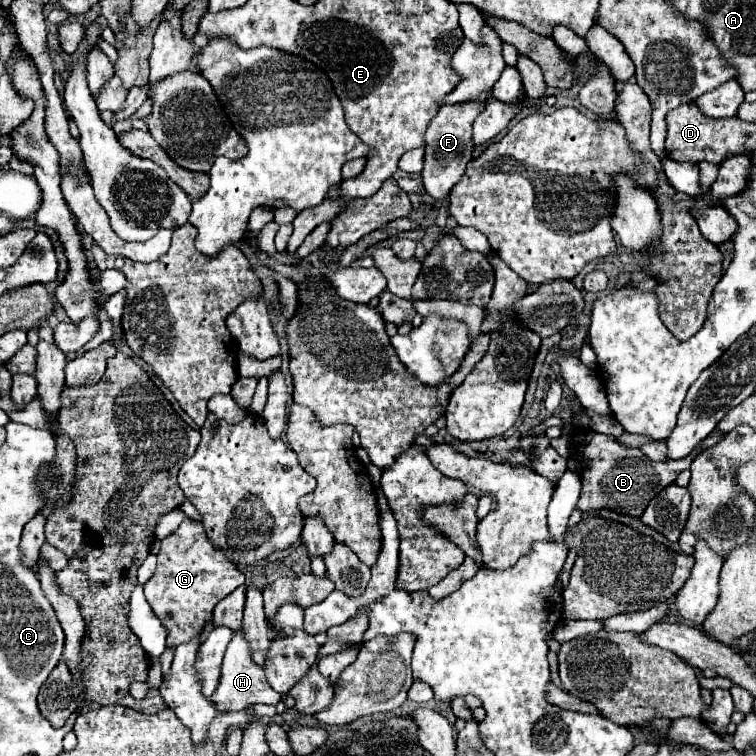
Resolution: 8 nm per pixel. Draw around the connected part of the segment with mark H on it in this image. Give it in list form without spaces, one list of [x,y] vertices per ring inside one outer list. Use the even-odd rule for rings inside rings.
[[[237,629],[233,633],[233,639],[231,639],[231,643],[227,647],[227,653],[225,653],[225,659],[223,659],[223,667],[221,667],[221,681],[219,681],[217,691],[211,695],[211,701],[223,713],[241,711],[243,707],[247,707],[251,703],[277,705],[281,701],[281,693],[275,693],[275,689],[271,689],[271,685],[267,685],[265,671],[253,661],[251,649],[249,649],[249,641],[245,639],[245,631],[243,629]]]

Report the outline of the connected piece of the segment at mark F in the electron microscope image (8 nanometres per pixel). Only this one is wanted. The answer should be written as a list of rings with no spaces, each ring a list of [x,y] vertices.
[[[469,101],[461,105],[443,105],[439,113],[431,119],[425,133],[425,167],[421,171],[421,179],[425,185],[425,193],[433,199],[445,199],[455,185],[463,177],[467,161],[473,157],[473,139],[471,125],[475,117],[485,109],[483,101]]]

